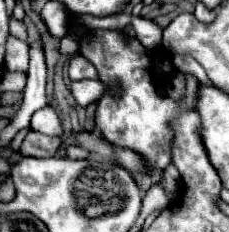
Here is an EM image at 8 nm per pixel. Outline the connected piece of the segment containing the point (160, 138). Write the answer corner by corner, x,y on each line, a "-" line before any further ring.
95,29
87,37
79,41
79,51
97,67
99,79
105,83
119,83
123,87
123,95
119,99
111,99
105,95
95,111
95,125
97,133
109,141
115,147
131,149
137,155
145,157
151,171
147,173
135,173
129,171
135,183
139,183
139,189
143,195
149,191
151,185
161,181
161,171
171,163
171,129
169,119
177,117
183,109
193,109
197,99
197,79
193,75
187,77
187,95
183,101
173,101
169,97
161,97
155,91
155,75
151,75
151,53
145,49
137,39
125,41
119,31
107,31
107,29

